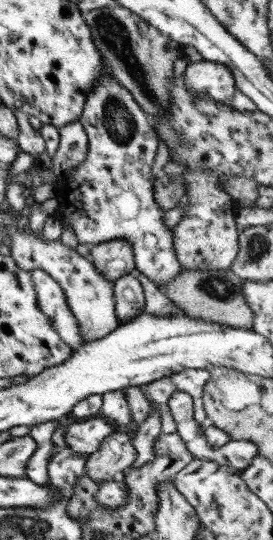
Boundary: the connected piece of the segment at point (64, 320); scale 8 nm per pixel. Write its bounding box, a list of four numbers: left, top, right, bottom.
[32,269,84,349]

